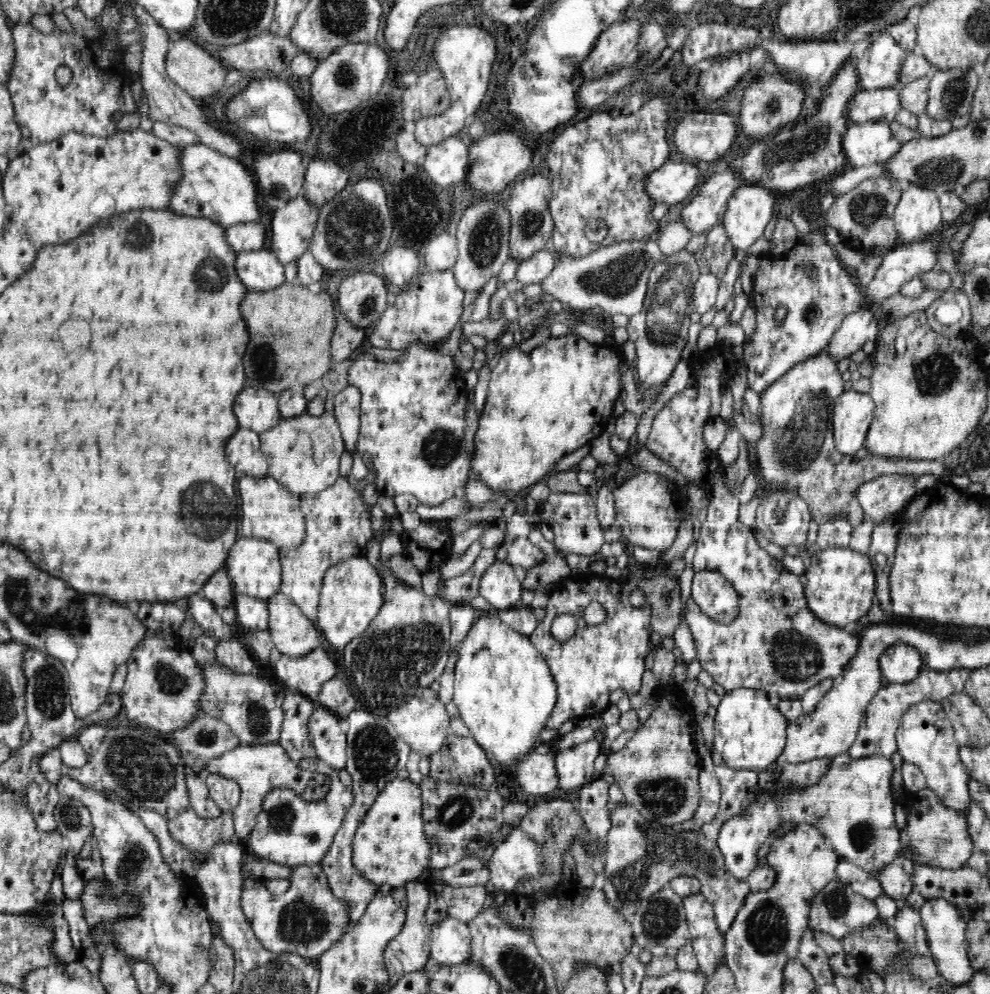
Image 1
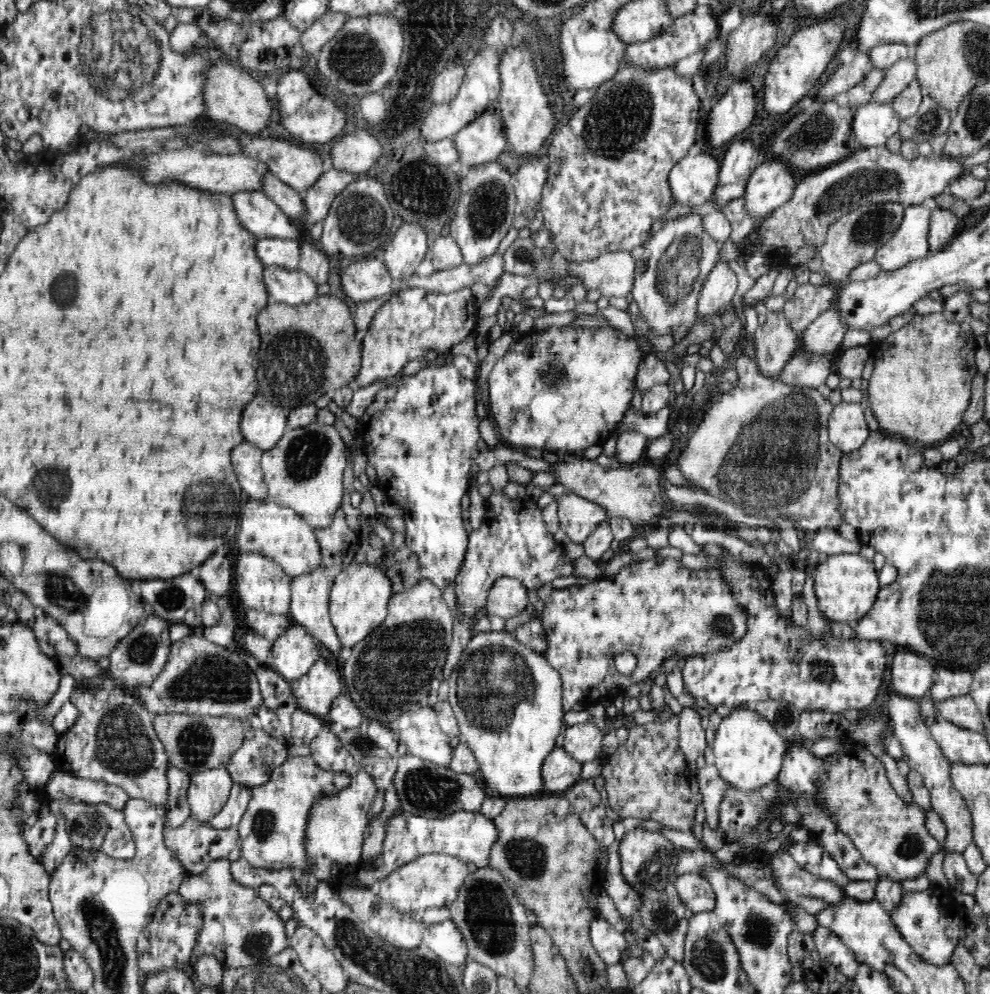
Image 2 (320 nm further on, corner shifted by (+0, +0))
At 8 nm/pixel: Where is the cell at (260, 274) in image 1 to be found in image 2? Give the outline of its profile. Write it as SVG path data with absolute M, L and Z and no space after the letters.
M264 265L263 277L271 302L294 307L318 296L317 284L299 268L286 270L285 267Z

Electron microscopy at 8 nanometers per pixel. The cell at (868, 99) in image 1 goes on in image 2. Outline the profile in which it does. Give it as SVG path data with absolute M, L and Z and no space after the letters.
M900 57L884 71L884 78L871 95L871 100L891 104L892 99L917 78L916 65L914 60Z

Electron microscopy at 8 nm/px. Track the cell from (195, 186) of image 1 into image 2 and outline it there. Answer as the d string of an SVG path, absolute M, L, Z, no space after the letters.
M238 190L230 194L230 198L234 201L234 208L238 220L244 228L248 229L256 238L281 238L286 240L295 240L302 238L298 233L298 229L291 224L290 217L282 212L278 205L262 190Z

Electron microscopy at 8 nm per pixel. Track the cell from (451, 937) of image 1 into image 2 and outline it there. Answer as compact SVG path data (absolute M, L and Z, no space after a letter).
M451 919L440 923L427 923L422 945L444 962L457 967L462 967L469 959L463 934Z

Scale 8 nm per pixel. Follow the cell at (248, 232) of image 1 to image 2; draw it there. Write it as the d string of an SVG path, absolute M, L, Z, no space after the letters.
M260 238L256 240L254 250L265 266L280 266L286 270L299 268L301 245L298 241Z

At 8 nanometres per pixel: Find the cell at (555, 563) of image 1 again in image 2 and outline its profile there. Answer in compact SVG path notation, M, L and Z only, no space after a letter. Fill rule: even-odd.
M523 610L520 614L506 619L504 630L498 632L488 631L474 635L470 639L470 642L468 642L468 646L466 646L464 652L461 654L458 664L454 666L453 671L447 678L449 686L447 700L453 708L453 713L456 717L457 725L459 726L458 733L474 753L475 759L479 764L479 773L482 775L482 778L484 778L484 784L492 788L492 790L496 790L496 792L499 792L503 796L534 796L534 794L538 794L538 792L544 792L542 764L546 756L550 754L550 751L555 747L558 734L563 732L564 727L566 726L564 722L565 710L562 702L563 686L558 670L547 661L547 658L544 655L532 651L528 646L518 642L518 639L515 637L516 628L530 621L531 618L532 617L528 615L527 611ZM462 658L484 658L484 662L462 662Z

